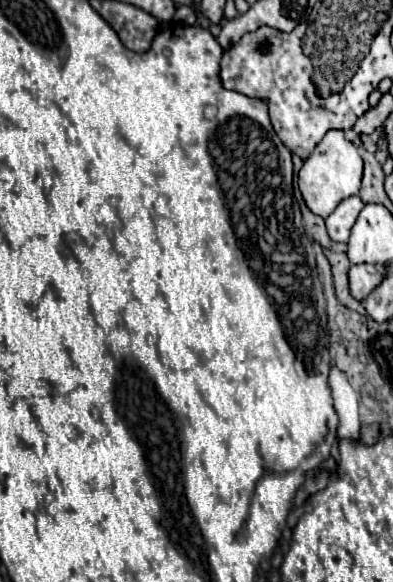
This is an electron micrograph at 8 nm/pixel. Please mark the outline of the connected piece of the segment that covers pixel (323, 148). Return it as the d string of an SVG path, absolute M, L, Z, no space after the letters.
M329 131L321 143L313 149L313 153L305 159L301 171L299 171L299 191L307 203L307 207L319 215L329 217L333 209L351 195L359 193L363 175L363 159L357 151L357 147L345 137L343 131Z

